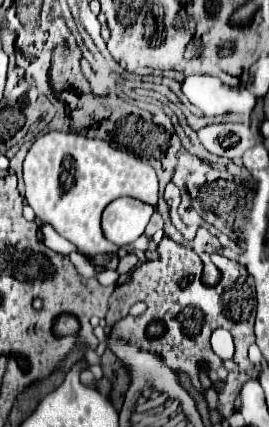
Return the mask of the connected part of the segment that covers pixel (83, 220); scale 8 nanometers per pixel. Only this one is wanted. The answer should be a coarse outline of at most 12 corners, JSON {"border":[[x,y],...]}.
{"border":[[48,131],[24,159],[24,199],[88,259],[119,250],[100,215],[158,205],[148,163]]}

